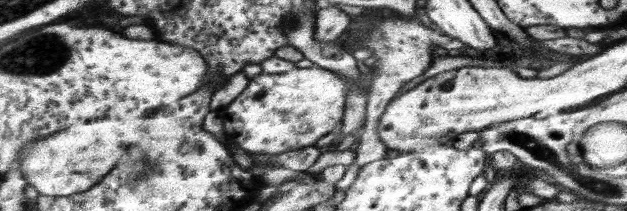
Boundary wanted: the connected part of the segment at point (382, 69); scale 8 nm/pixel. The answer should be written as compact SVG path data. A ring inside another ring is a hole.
M377 17L377 21L372 23L370 32L358 42L359 48L365 47L372 52L372 56L377 57L377 63L373 66L373 79L371 79L370 91L366 105L366 121L364 122L365 132L360 135L359 147L354 163L357 166L365 166L373 161L382 159L387 154L387 147L377 136L377 125L381 115L385 113L385 108L395 97L398 91L414 78L421 76L429 69L429 65L435 57L433 48L440 46L445 50L457 50L463 43L453 39L443 32L437 32L425 27L417 18L404 20L403 17L383 18Z

